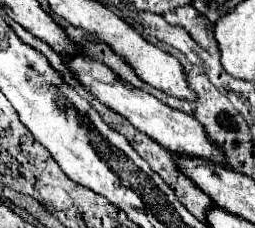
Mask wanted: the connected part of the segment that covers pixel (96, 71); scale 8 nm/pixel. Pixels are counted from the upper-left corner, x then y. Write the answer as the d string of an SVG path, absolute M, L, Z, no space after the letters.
M76 52L74 56L64 58L64 62L66 62L66 68L72 72L72 76L92 96L96 96L106 108L124 116L134 128L148 134L152 140L156 140L166 150L182 150L186 154L198 154L200 158L214 158L216 162L222 162L222 166L226 166L222 152L216 146L210 146L210 138L206 138L206 132L202 130L202 124L196 122L196 118L190 118L184 112L172 110L170 106L164 106L162 102L158 102L148 92L134 88L130 82L126 82L118 74L114 74L102 60L94 60L90 56L82 54L82 52Z

